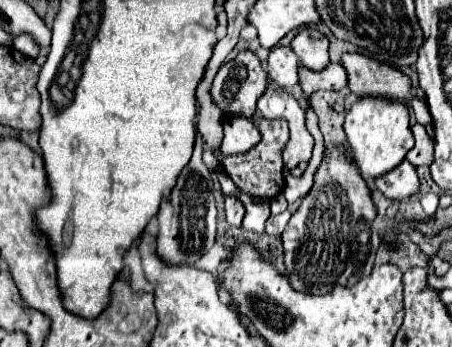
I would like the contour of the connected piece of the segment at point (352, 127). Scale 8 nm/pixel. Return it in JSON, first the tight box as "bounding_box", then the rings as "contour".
{"bounding_box":[344,96,414,178],"contour":[[[364,96],[360,98],[346,114],[344,132],[348,138],[348,146],[352,150],[352,158],[362,174],[362,178],[378,178],[392,168],[396,168],[412,150],[414,136],[410,130],[410,114],[404,102],[382,98],[382,96]]]}

